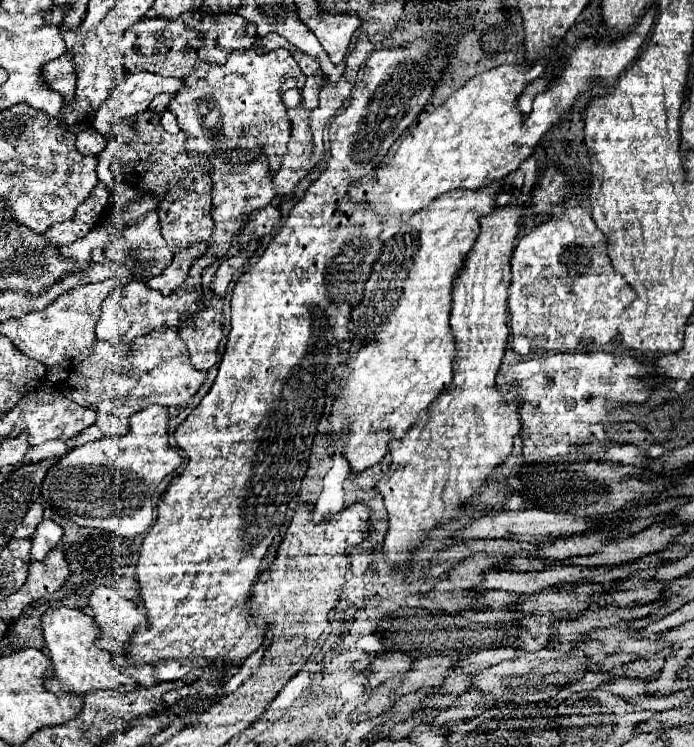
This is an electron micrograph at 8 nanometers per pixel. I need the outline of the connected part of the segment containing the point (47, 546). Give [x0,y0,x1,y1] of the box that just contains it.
[30,521,64,561]

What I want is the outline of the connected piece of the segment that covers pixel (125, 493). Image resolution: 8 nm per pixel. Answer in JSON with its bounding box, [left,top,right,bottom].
[42,405,182,537]

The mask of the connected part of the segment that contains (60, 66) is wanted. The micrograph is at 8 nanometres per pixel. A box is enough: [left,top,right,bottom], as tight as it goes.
[44,53,76,99]

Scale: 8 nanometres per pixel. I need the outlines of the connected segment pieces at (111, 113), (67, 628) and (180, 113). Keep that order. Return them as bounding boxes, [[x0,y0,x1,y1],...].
[[94,73,184,137],[42,609,138,697],[170,39,307,179]]

